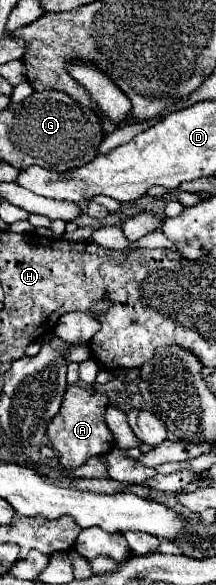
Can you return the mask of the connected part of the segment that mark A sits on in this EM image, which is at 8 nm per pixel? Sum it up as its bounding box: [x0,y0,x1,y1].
[47,384,115,470]

